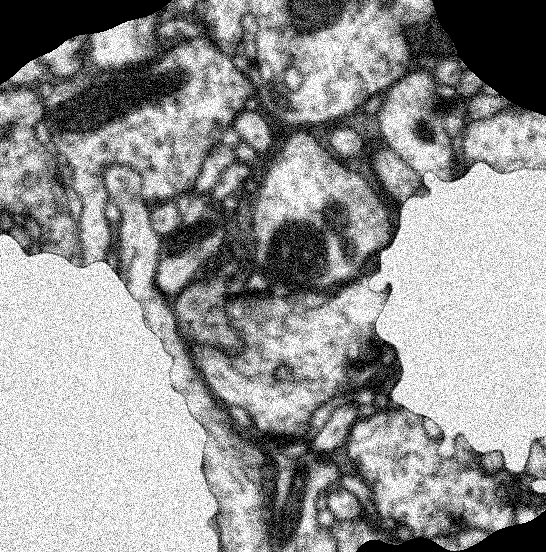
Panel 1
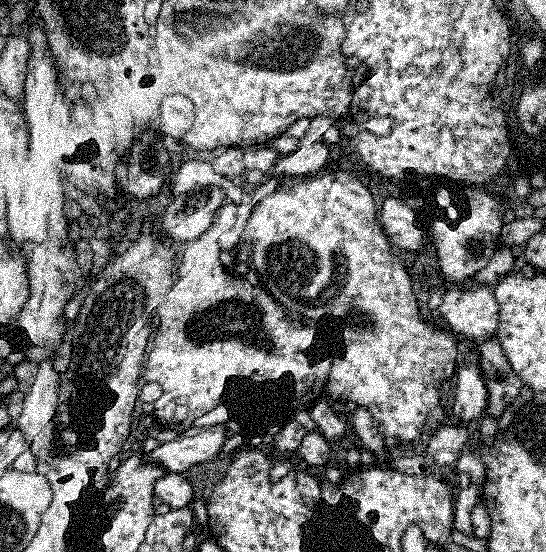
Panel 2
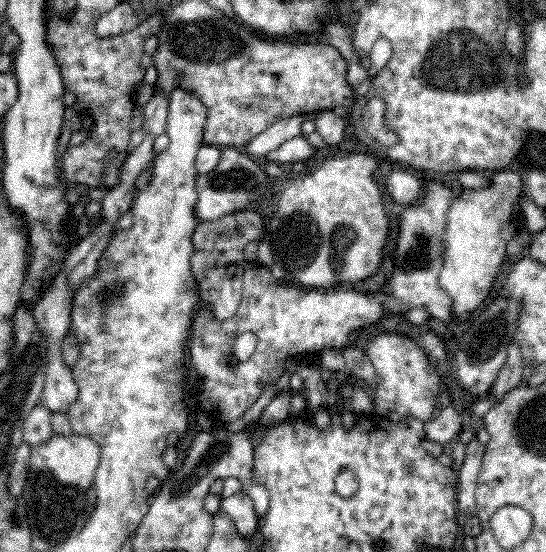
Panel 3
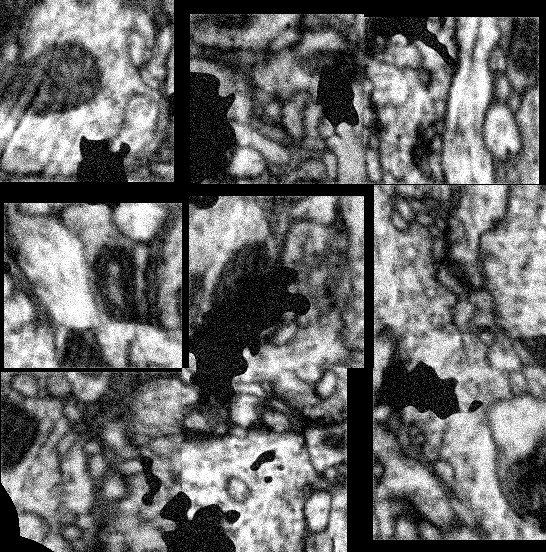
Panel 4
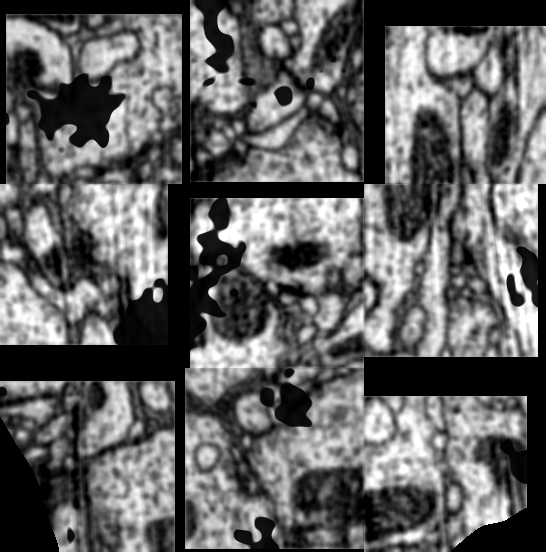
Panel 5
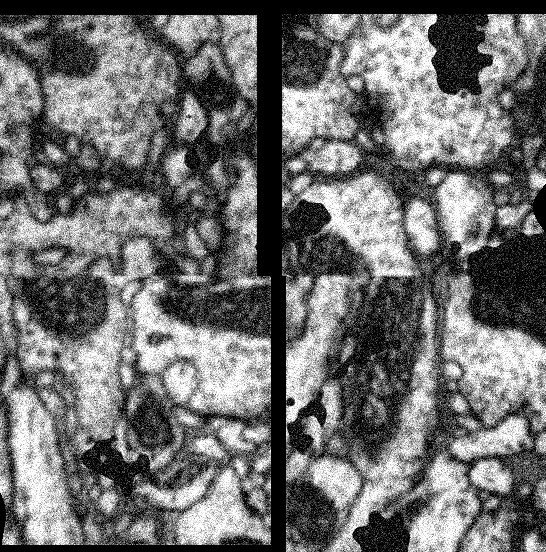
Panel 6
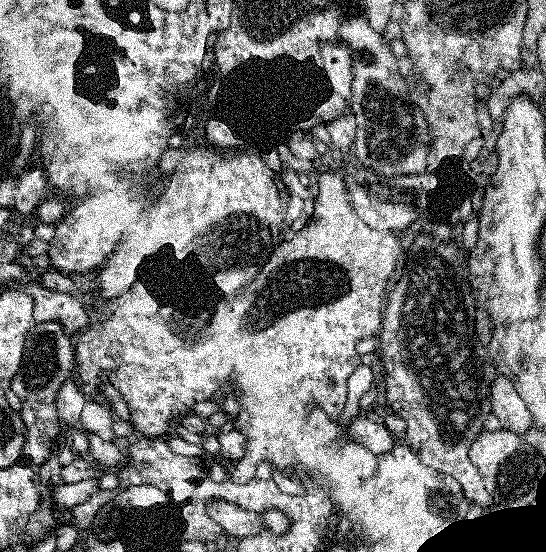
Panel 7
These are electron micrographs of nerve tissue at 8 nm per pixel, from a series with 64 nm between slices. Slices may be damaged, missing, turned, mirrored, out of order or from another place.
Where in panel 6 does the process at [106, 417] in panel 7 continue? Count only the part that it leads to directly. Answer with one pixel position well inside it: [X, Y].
[178, 165]

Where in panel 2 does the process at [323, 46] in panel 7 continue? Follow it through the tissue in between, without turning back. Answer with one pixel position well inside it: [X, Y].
[175, 116]

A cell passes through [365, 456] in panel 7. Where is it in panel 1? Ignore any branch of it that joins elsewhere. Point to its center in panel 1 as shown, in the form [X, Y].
[344, 506]

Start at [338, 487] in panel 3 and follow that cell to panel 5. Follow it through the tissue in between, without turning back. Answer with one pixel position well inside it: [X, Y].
[163, 98]

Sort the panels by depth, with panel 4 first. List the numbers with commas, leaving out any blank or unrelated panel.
4, 3, 1, 5, 2, 6, 7

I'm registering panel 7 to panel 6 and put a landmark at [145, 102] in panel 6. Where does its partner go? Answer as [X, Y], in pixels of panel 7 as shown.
[123, 358]

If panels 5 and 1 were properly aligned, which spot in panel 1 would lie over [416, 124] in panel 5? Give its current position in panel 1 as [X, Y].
[211, 474]

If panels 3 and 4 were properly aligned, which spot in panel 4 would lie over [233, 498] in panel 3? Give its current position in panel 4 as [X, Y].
[329, 487]

